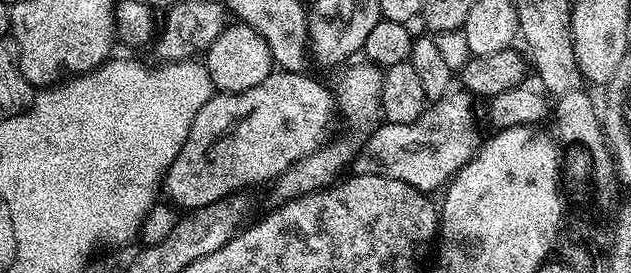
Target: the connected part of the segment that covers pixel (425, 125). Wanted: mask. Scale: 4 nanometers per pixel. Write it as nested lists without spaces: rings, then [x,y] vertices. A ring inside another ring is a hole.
[[[466,91],[446,93],[442,99],[428,104],[413,123],[383,123],[380,129],[371,133],[371,138],[354,154],[353,169],[356,174],[381,175],[389,179],[401,179],[401,183],[409,183],[409,187],[417,187],[422,193],[434,194],[434,189],[442,190],[458,173],[464,163],[475,156],[481,139],[475,135],[475,127],[471,119],[472,94]]]

